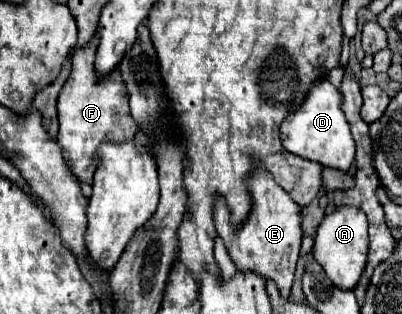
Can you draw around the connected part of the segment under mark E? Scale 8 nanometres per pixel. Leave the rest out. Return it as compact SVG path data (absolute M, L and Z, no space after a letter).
M254 158L252 170L244 178L244 184L248 186L248 194L252 198L252 210L246 216L246 220L232 228L230 226L230 210L226 206L226 200L222 196L216 196L214 200L214 224L216 232L224 240L228 254L232 262L240 270L254 270L264 278L270 278L278 284L282 294L290 292L292 280L294 280L294 270L296 270L296 260L300 256L300 244L302 244L302 214L300 206L274 182L274 176L270 170L266 170L264 162Z

